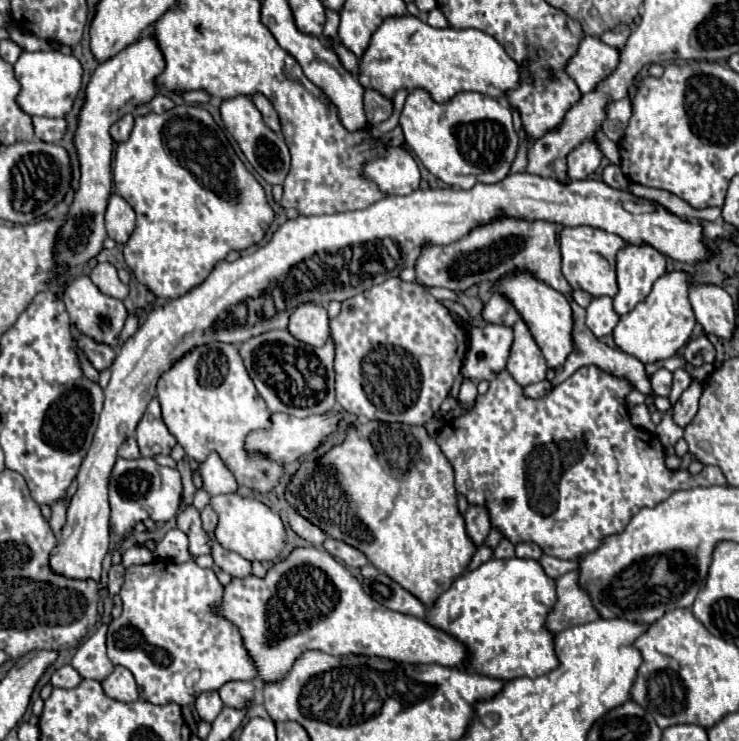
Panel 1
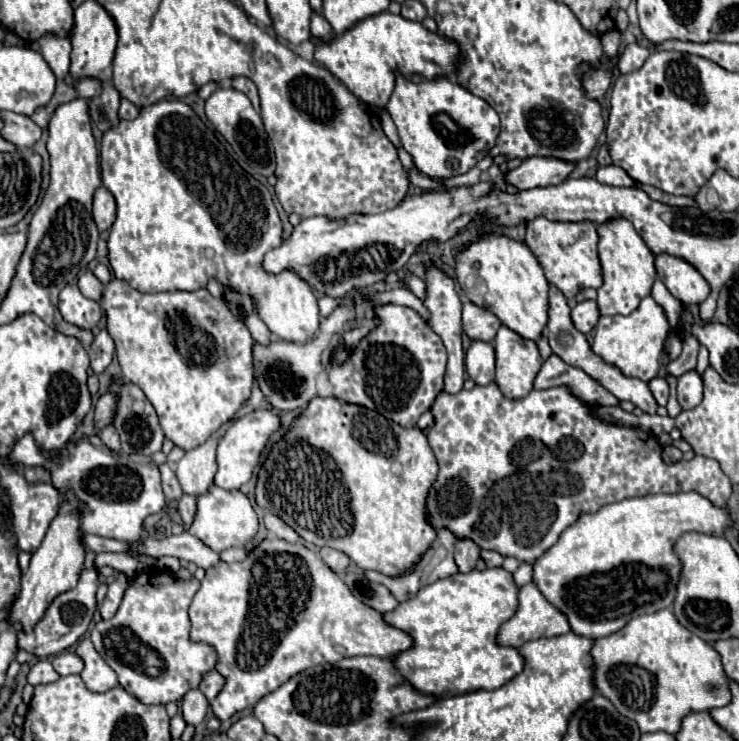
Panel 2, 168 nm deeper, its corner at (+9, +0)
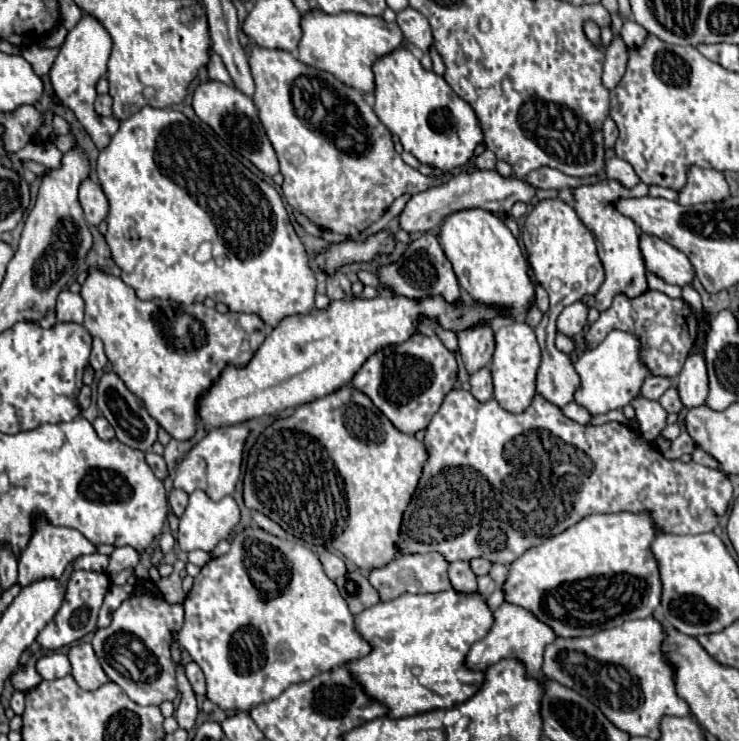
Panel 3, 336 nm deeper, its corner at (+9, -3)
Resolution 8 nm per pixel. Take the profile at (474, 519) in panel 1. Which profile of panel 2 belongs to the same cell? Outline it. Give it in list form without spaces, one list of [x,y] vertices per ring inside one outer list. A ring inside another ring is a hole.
[[[457,540],[455,542],[455,562],[459,566],[459,572],[469,572],[475,568],[475,562],[479,558],[481,548],[473,544],[473,540]]]

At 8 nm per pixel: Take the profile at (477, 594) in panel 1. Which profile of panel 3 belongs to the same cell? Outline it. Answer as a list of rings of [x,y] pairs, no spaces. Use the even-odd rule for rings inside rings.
[[[453,589],[429,595],[401,595],[387,603],[377,603],[361,615],[355,615],[357,633],[371,645],[369,655],[345,663],[353,679],[361,683],[363,691],[381,705],[387,707],[389,719],[401,719],[405,715],[417,715],[421,711],[445,709],[469,699],[483,681],[483,671],[469,671],[465,667],[465,655],[469,647],[483,639],[493,625],[493,613],[479,595],[459,595]]]

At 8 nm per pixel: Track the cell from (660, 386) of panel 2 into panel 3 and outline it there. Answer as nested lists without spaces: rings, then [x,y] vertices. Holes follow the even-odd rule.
[[[669,387],[669,389],[661,395],[659,403],[663,405],[663,409],[665,409],[667,413],[679,413],[679,411],[683,409],[683,403],[681,403],[679,393],[677,393],[677,389],[675,389],[675,387]]]

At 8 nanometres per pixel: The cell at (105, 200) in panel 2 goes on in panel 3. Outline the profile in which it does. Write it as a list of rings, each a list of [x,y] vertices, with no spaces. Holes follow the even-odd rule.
[[[85,179],[81,183],[79,203],[83,207],[83,213],[85,213],[85,219],[89,225],[99,225],[101,219],[107,217],[107,211],[109,211],[107,197],[105,197],[103,189],[97,183],[93,183],[91,179]]]

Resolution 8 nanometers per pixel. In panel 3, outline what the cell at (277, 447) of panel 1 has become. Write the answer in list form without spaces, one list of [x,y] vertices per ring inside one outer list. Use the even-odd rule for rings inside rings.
[[[227,425],[219,429],[211,429],[189,453],[183,455],[183,459],[177,465],[175,473],[175,487],[193,493],[195,489],[205,491],[213,501],[223,499],[225,495],[231,495],[237,479],[241,475],[241,455],[243,455],[243,445],[249,435],[247,425]]]

